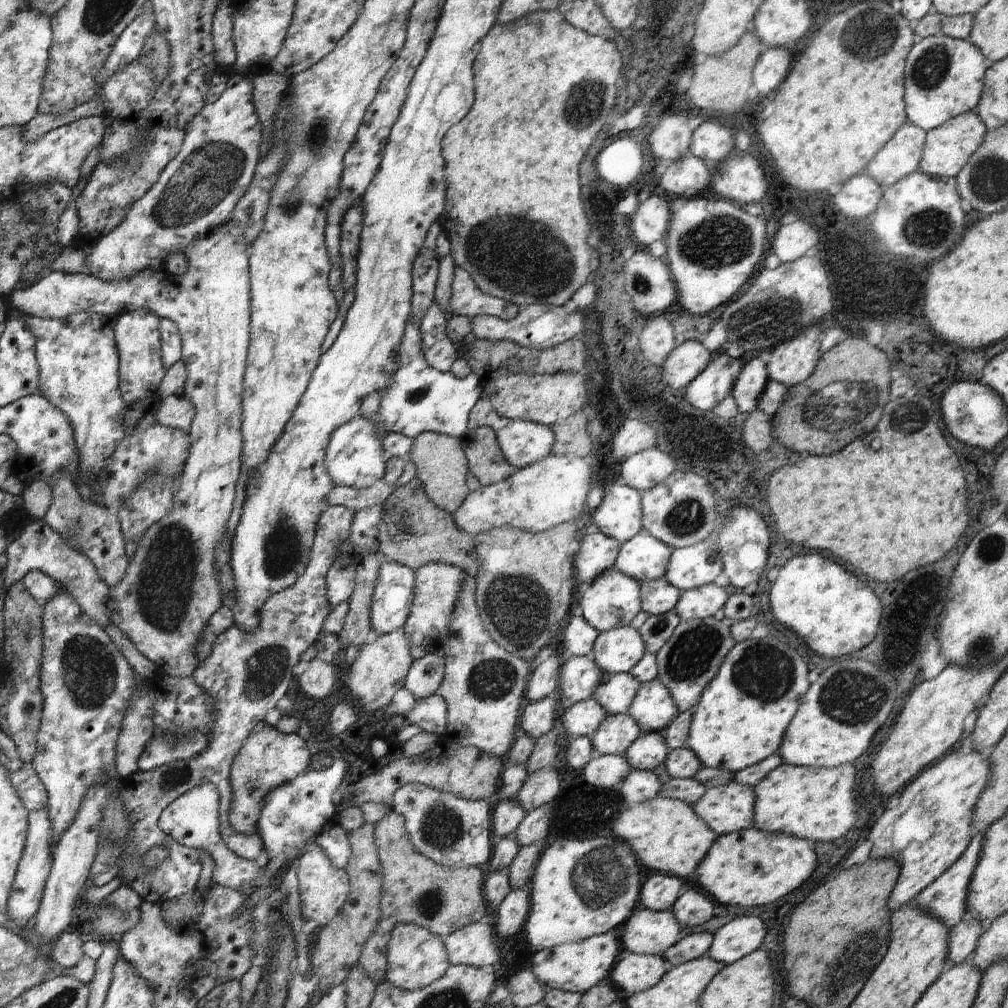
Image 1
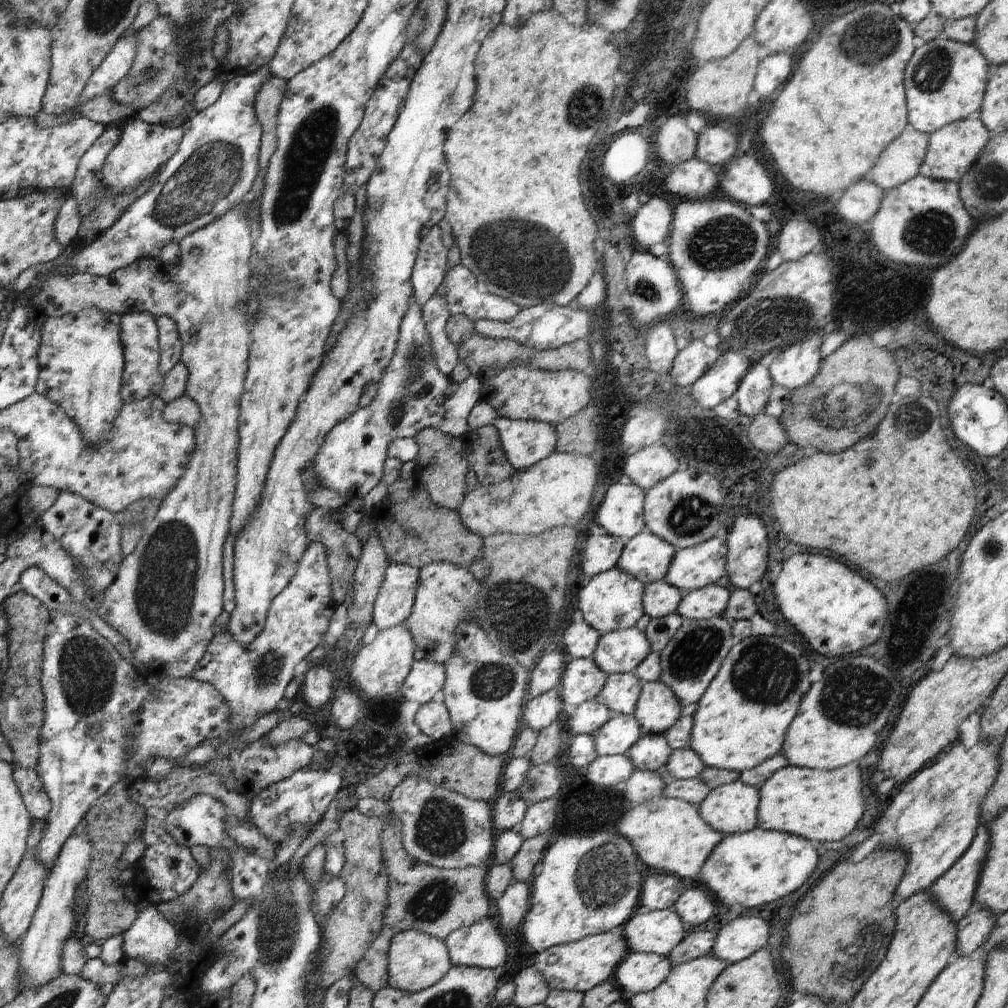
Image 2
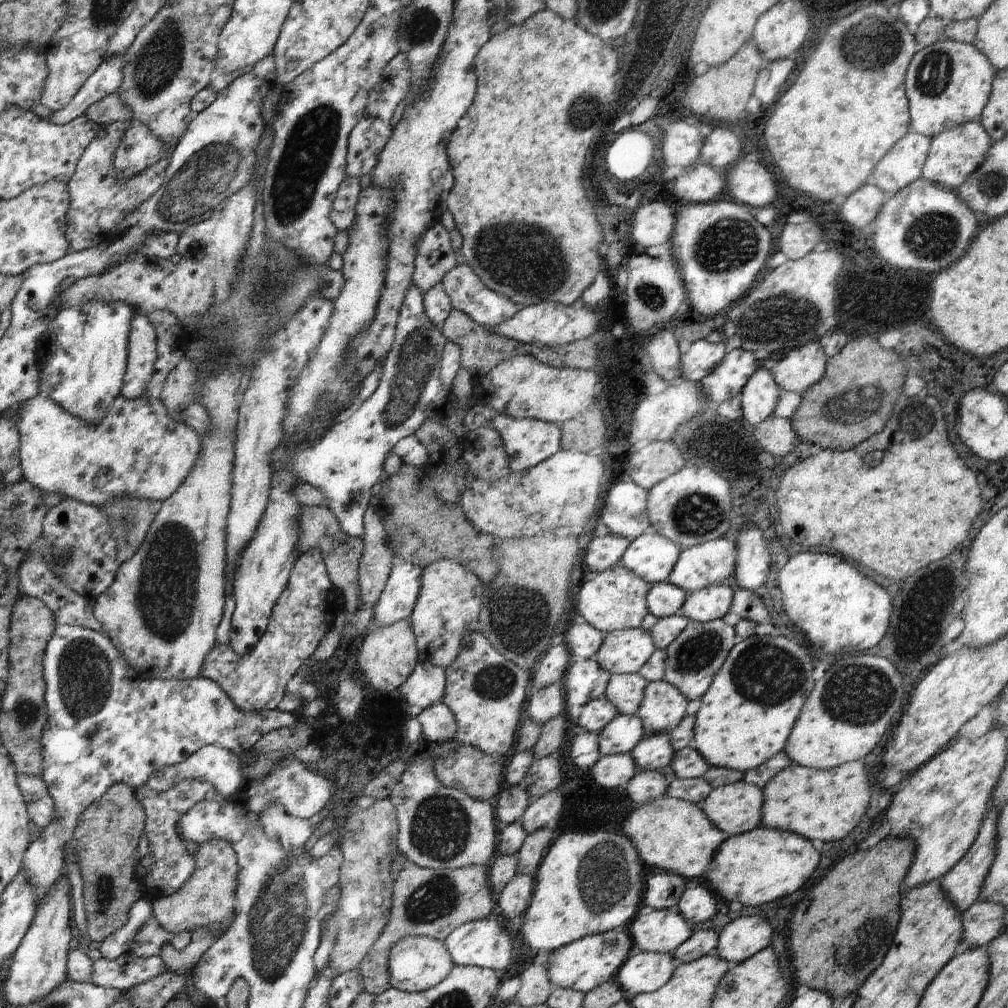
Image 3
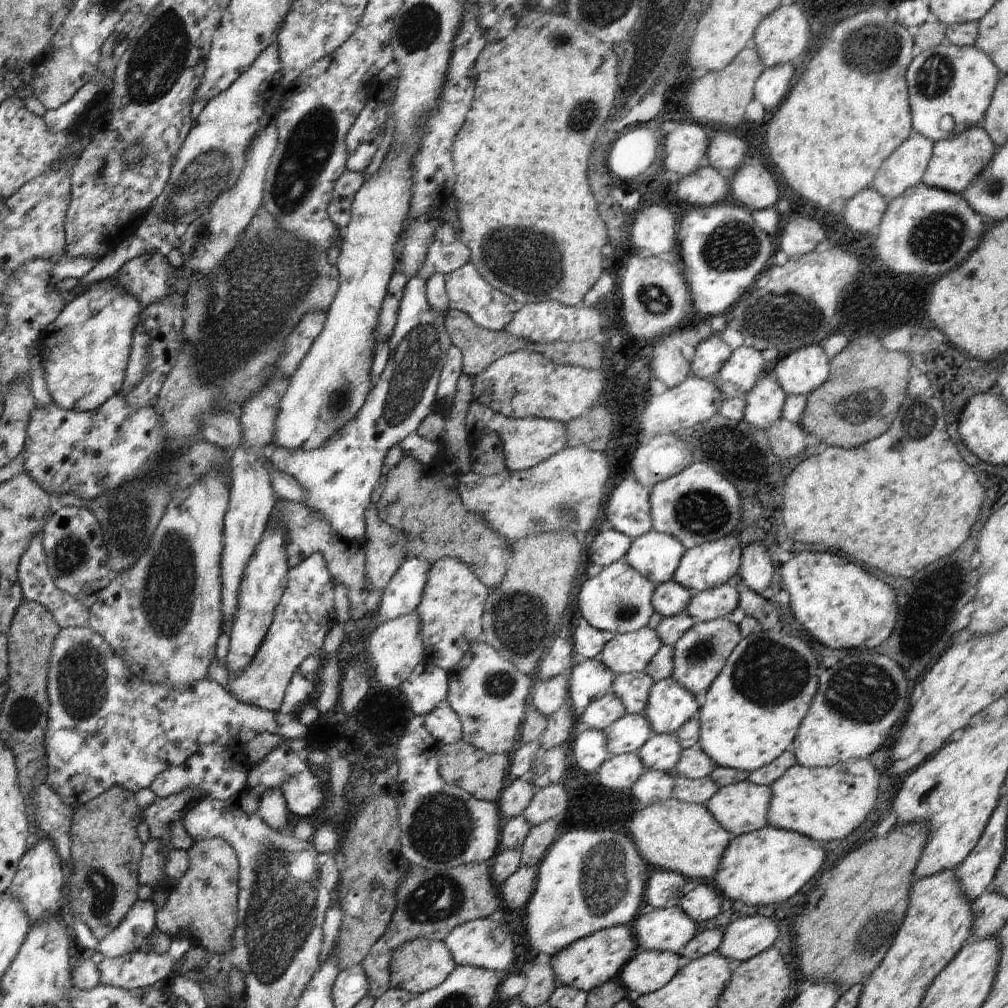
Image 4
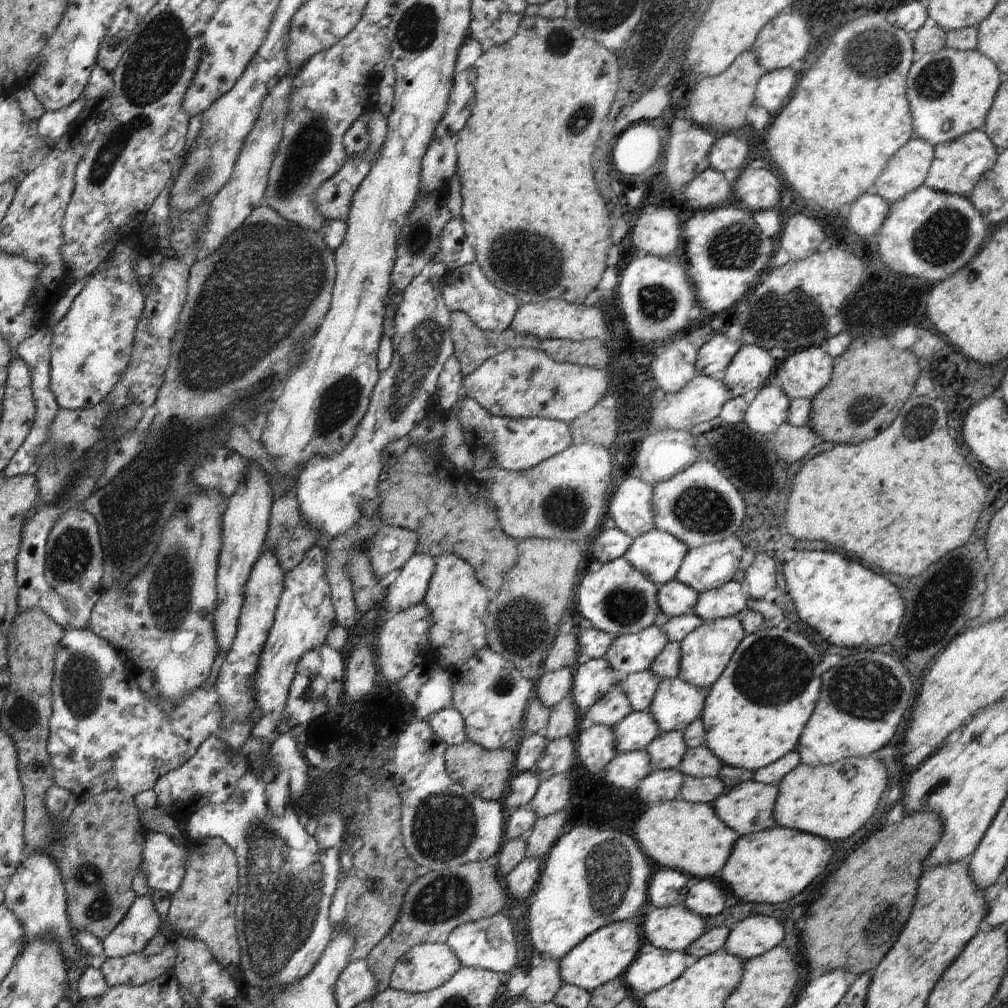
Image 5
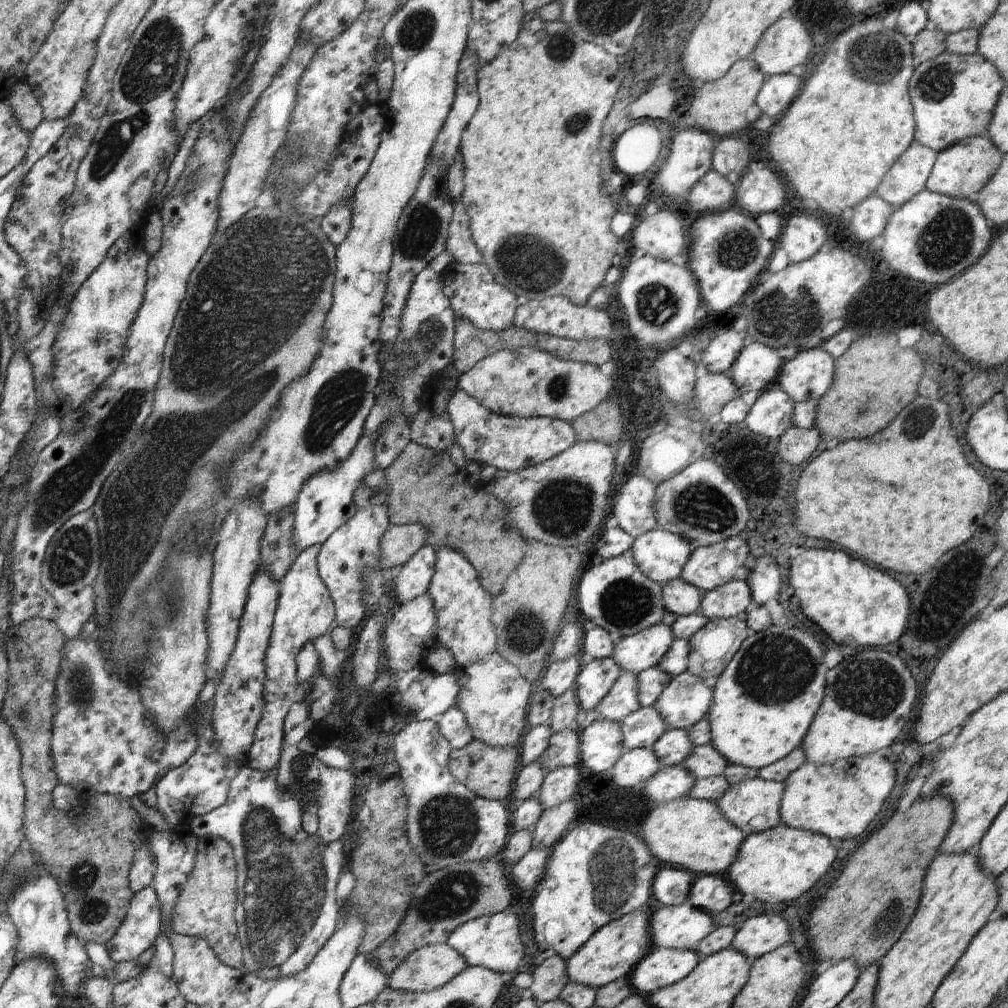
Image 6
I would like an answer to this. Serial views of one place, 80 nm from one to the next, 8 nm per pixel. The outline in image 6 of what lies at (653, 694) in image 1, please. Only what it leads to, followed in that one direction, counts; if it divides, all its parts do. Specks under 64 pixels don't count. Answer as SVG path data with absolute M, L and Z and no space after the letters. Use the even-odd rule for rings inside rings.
M684 671L666 684L653 707L661 714L668 728L687 729L707 716L712 702L713 687L710 681L702 680Z

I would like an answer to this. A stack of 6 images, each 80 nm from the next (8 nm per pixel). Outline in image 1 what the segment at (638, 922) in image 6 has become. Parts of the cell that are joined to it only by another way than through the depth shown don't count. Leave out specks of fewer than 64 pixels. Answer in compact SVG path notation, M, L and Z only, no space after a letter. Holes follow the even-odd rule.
M615 930L606 931L590 938L537 951L531 957L530 970L534 976L548 989L560 989L571 993L588 992L599 982L608 980L614 970L616 955L622 950L620 938Z

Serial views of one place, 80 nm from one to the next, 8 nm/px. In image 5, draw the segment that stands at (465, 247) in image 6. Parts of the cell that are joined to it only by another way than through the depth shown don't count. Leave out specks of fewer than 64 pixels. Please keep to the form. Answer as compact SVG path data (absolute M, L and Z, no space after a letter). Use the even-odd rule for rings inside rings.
M461 216L450 219L444 225L439 238L439 249L434 258L434 262L436 261L444 262L448 270L475 262L475 252L467 243Z

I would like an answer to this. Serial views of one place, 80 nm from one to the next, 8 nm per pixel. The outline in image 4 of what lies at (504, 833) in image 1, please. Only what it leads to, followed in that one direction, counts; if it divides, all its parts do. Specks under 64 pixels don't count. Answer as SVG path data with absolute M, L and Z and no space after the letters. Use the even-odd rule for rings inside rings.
M520 779L508 781L506 788L502 789L501 795L496 801L500 816L514 818L522 815L530 804L535 793L531 783Z

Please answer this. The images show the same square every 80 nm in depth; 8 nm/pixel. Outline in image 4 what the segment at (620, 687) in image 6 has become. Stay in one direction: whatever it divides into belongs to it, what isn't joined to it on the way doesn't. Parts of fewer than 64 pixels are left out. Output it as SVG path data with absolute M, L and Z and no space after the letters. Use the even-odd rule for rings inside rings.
M610 692L598 700L592 701L576 720L577 722L584 722L590 729L603 731L625 714L625 708L619 698Z

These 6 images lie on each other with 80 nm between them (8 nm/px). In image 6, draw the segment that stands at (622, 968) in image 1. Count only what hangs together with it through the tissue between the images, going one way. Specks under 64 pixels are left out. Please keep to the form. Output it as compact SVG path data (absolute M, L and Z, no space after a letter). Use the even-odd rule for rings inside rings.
M654 949L633 968L627 980L634 990L644 996L670 986L696 968L701 955L690 949Z

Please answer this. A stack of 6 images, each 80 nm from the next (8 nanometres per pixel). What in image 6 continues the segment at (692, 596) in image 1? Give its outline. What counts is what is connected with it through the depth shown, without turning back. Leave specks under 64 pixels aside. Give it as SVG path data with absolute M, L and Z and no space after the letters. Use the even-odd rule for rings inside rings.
M730 581L711 591L705 591L698 607L709 621L736 617L754 605L747 581Z

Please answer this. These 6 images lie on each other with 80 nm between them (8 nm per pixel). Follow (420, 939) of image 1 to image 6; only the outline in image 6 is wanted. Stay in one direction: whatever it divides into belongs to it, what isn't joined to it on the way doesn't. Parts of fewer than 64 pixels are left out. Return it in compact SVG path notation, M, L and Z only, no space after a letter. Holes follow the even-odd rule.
M448 943L433 944L420 947L411 952L390 974L387 987L397 991L429 993L432 989L448 984L456 975L459 975L468 965L462 955Z

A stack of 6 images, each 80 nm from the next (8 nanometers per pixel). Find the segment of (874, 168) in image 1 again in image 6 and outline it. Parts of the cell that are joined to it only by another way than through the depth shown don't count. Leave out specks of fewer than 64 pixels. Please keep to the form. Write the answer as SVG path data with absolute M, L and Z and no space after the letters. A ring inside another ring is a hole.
M912 142L882 177L874 194L895 209L901 207L925 189L936 157L934 149Z

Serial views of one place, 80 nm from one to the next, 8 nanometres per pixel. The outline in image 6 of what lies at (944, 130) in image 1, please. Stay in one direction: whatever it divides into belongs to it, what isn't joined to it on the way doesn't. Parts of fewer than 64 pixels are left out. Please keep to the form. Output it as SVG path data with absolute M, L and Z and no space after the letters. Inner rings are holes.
M975 136L961 140L951 147L937 152L936 162L926 181L925 188L930 192L952 198L976 198L977 192L994 176L1002 162L1003 153L992 144L987 136Z

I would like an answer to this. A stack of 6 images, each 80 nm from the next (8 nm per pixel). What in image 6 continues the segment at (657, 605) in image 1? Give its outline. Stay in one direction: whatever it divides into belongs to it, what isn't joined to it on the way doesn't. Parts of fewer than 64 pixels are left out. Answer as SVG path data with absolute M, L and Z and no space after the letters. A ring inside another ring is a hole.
M680 577L663 585L664 608L676 616L698 613L704 592L684 582Z

